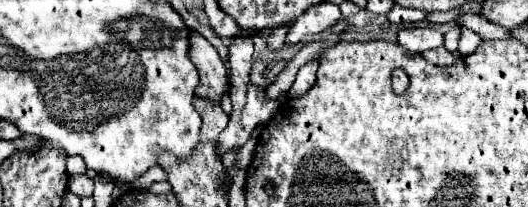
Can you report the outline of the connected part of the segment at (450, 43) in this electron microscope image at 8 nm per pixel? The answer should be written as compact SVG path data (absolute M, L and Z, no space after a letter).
M453 26L453 28L445 34L445 48L447 48L449 52L455 52L455 50L457 50L459 36L461 36L461 26Z

